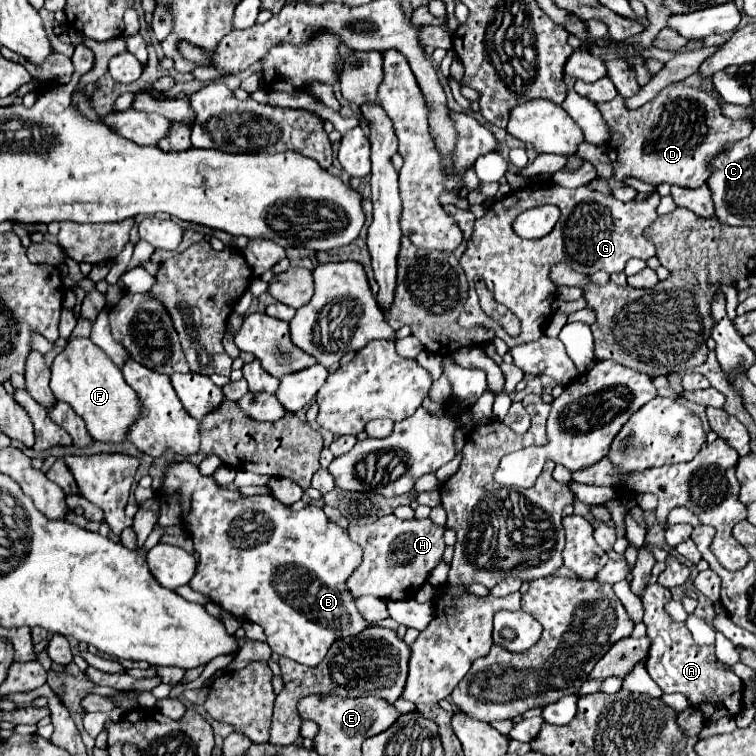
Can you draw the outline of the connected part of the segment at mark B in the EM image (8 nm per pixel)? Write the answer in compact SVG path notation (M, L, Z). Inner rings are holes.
M179 462L179 464L171 464L167 468L167 474L165 474L165 484L161 488L161 494L179 494L181 496L181 508L183 508L183 524L187 528L187 532L191 534L191 540L193 540L193 546L197 550L197 556L199 556L199 566L197 566L197 572L193 576L193 580L189 582L189 586L205 596L209 596L215 604L223 606L227 612L231 612L233 616L241 618L241 620L249 620L249 622L255 622L259 624L263 630L265 630L265 636L267 636L267 644L271 646L271 650L279 656L285 656L285 658L291 658L303 666L317 666L329 652L329 648L333 646L335 640L339 638L347 638L347 636L355 636L359 632L363 632L365 628L373 626L369 624L357 610L355 606L355 598L349 594L347 590L347 578L351 576L351 572L357 570L359 562L363 560L363 550L359 544L351 542L347 530L339 528L337 524L333 524L323 508L319 506L309 506L305 510L299 510L299 512L293 512L289 510L285 504L281 504L277 498L273 496L241 496L237 490L229 490L229 488L219 488L217 482L211 478L211 476L201 476L197 466L189 464L189 462Z

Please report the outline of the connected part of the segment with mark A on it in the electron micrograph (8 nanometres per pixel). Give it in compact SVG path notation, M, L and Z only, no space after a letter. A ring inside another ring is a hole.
M657 583L647 586L641 594L641 602L645 606L643 622L647 626L647 636L651 638L651 650L645 662L649 676L663 692L685 694L691 706L697 706L703 712L705 720L719 720L723 716L735 718L743 708L743 682L731 670L719 670L715 666L715 648L695 644L689 628L675 622L665 612L665 603L671 599L670 590ZM705 704L709 704L709 708L705 708Z

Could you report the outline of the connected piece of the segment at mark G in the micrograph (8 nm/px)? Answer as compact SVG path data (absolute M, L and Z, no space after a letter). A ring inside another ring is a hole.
M533 180L529 184L525 184L523 188L517 188L513 190L511 194L507 194L505 198L501 200L495 200L483 216L476 219L475 226L473 226L473 234L467 242L467 250L463 252L459 264L461 268L465 270L465 276L469 280L469 298L465 302L465 308L459 316L459 324L463 328L471 328L471 326L488 327L495 333L495 337L502 339L509 344L509 348L517 346L517 344L523 344L523 342L531 342L535 338L541 338L541 334L545 332L545 326L553 314L551 310L551 302L557 298L557 286L549 280L549 270L551 266L559 264L559 262L565 262L569 264L575 272L581 272L581 274L595 274L597 270L605 270L609 274L613 272L621 272L625 268L625 262L629 258L651 258L655 256L655 246L649 238L643 236L645 228L649 228L653 224L653 220L657 218L657 208L659 204L659 196L653 194L641 202L619 202L615 200L613 196L605 196L601 192L595 192L595 190L589 190L587 186L579 186L575 190L569 190L569 188L563 188L559 184L551 184L551 182L539 182L539 180ZM543 204L555 204L559 210L561 210L561 216L553 229L551 234L543 236L541 240L523 240L519 238L513 231L513 220L529 210L529 208L535 208L535 206L543 206ZM475 276L481 276L489 288L489 292L493 294L495 302L507 306L519 320L521 320L521 334L519 336L509 336L507 332L502 333L503 328L500 324L497 324L492 318L486 315L481 310L481 306L477 306L477 294L475 294L475 288L473 288L473 280Z

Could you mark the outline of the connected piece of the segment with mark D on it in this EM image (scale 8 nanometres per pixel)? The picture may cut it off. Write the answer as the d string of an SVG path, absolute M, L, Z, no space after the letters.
M693 74L681 82L669 84L651 102L647 102L645 106L641 106L637 110L627 110L621 96L617 96L611 102L597 104L603 120L607 122L609 130L611 130L611 140L607 142L605 150L613 164L613 172L615 172L613 178L617 182L623 182L625 178L639 178L653 186L659 186L663 182L669 186L683 186L683 188L703 186L711 174L709 158L715 156L725 144L737 142L753 130L751 122L747 122L747 120L725 118L719 108L717 98L719 96L713 94L711 78L697 78L697 74Z

